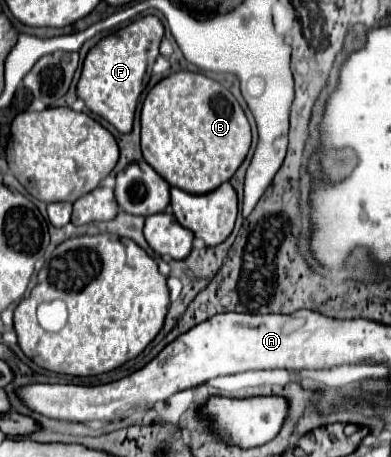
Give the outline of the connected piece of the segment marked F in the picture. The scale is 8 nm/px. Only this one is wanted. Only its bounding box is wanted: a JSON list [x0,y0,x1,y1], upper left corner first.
[77,17,163,133]

